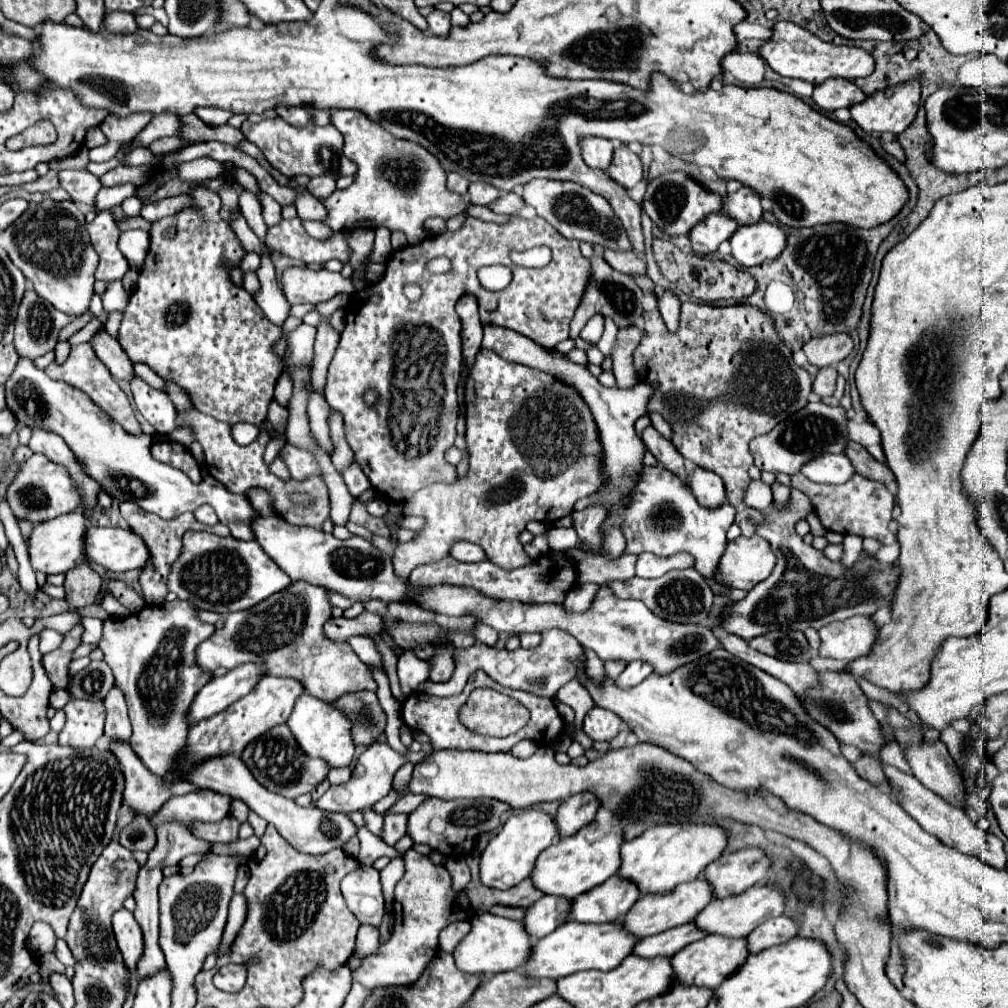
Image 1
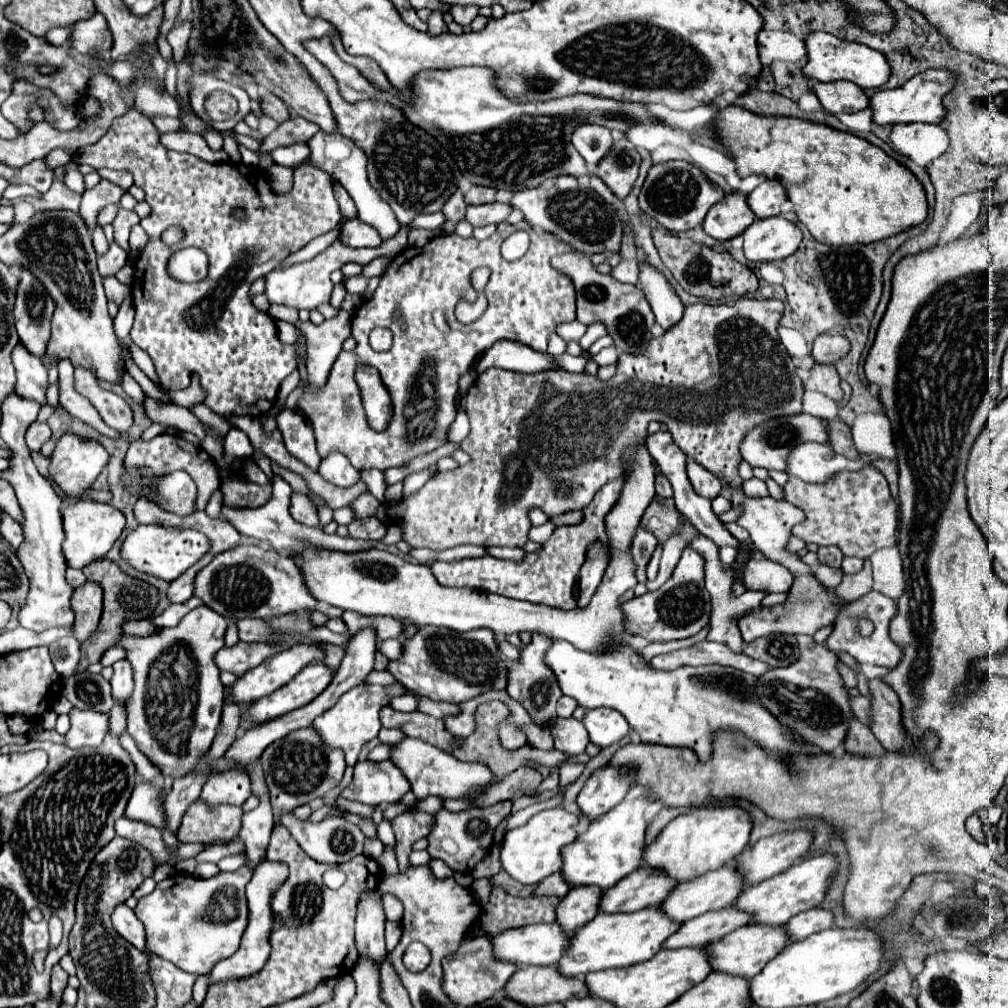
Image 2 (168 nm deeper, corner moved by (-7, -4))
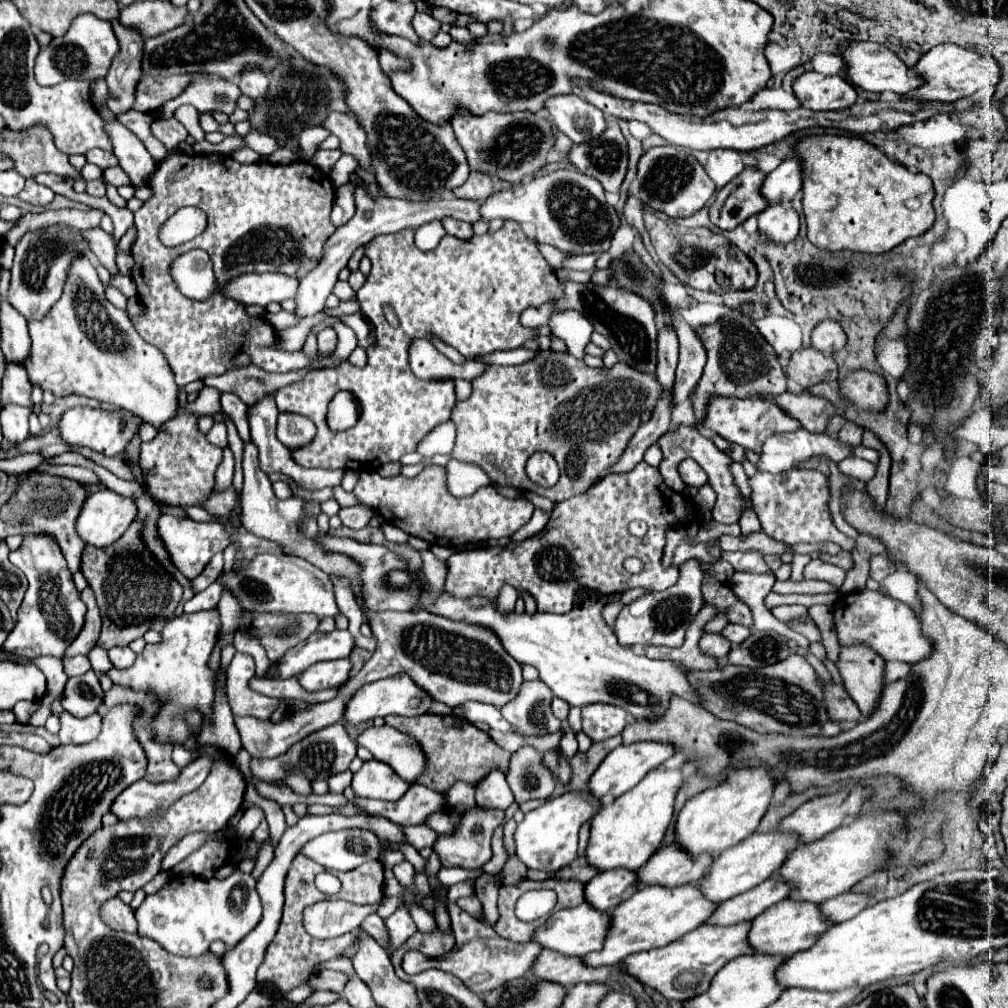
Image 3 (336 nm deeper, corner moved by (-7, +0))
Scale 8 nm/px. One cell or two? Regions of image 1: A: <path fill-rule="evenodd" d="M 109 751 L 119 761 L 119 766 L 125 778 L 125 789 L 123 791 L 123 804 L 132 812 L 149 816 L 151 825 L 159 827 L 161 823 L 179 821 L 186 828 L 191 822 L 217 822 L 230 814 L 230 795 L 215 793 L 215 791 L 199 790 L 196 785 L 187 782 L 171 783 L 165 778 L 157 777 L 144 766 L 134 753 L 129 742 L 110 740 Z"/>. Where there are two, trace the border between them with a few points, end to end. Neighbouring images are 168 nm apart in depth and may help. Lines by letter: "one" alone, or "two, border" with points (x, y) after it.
A: two, border (197, 789), (181, 795), (171, 796), (155, 813), (149, 816)

